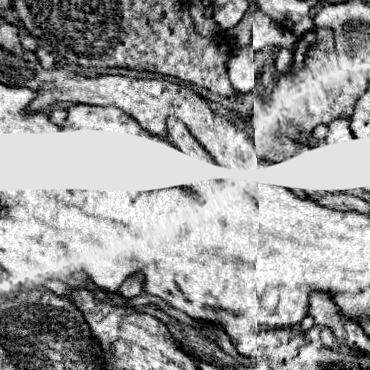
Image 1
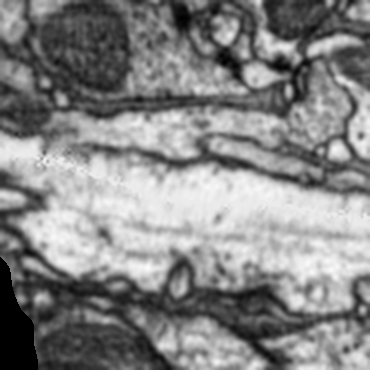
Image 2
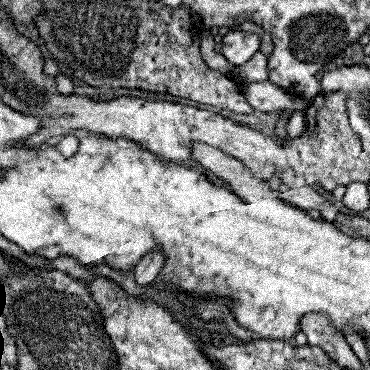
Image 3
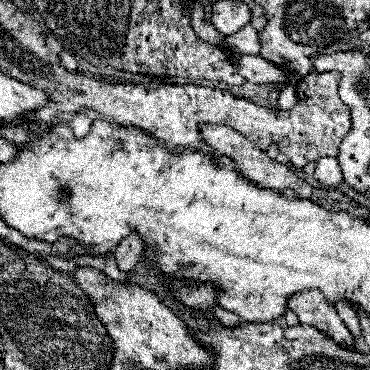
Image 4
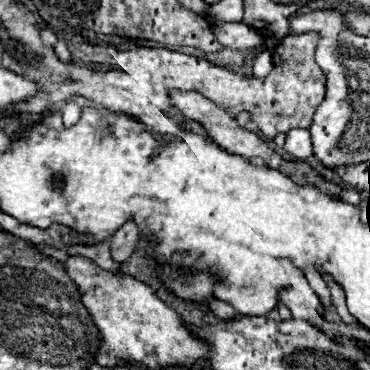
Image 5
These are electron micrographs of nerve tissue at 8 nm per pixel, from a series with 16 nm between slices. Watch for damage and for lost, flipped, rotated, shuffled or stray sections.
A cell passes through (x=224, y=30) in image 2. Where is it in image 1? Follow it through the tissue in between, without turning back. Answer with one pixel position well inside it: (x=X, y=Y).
(x=228, y=9)

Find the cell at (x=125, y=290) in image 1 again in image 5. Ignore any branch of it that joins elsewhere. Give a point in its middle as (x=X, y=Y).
(x=123, y=242)

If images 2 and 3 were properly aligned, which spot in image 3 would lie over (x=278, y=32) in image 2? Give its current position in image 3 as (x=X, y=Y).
(x=297, y=56)

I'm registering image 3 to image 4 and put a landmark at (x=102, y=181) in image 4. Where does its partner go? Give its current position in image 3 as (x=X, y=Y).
(x=97, y=197)

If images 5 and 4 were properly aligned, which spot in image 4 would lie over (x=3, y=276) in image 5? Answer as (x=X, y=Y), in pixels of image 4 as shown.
(x=20, y=291)

